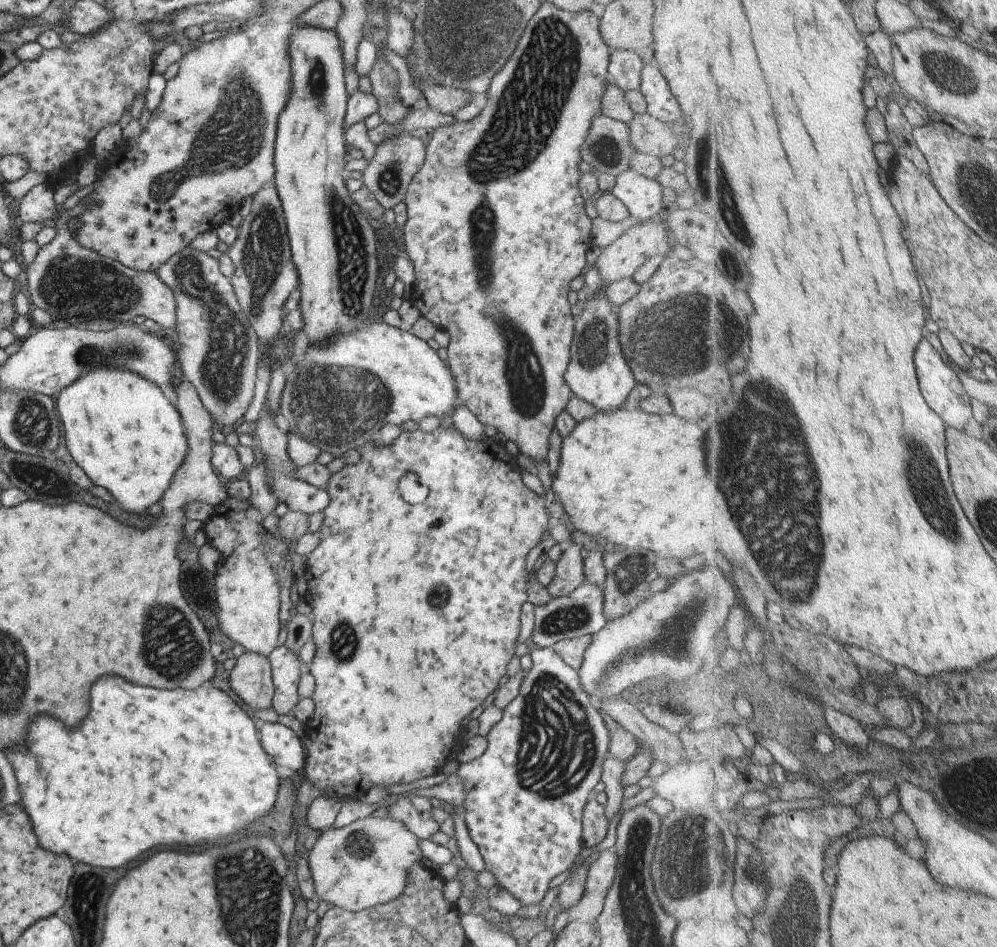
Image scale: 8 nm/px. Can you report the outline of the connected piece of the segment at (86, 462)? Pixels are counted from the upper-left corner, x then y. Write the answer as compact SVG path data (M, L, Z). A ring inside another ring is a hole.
M99 367L80 374L60 390L53 401L63 426L65 448L93 484L103 486L127 512L145 512L149 504L155 504L161 498L171 474L180 468L188 453L180 416L161 388L140 374L122 368Z

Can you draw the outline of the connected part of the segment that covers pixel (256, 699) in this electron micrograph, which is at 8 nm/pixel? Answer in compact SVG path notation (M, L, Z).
M245 651L236 658L228 674L230 689L251 710L272 707L273 687L266 657Z

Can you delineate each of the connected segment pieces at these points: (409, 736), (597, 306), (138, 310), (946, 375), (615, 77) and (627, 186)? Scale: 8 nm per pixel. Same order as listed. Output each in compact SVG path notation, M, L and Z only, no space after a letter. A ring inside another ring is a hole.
M453 425L447 428L439 426L428 432L417 428L412 431L402 430L386 446L367 441L358 448L358 453L359 460L355 464L343 462L339 470L329 475L325 490L328 503L322 510L320 529L315 533L317 546L306 556L304 575L307 585L304 598L311 607L310 640L313 641L315 651L307 667L314 680L314 691L310 696L314 712L305 723L305 734L310 743L305 749L306 759L302 772L321 793L327 797L337 797L341 802L349 797L359 798L360 794L371 788L371 784L391 786L435 775L445 762L453 758L461 741L455 736L461 720L496 690L497 682L505 674L506 664L513 656L519 632L519 614L527 600L525 590L529 574L525 572L525 555L540 542L541 534L551 523L543 497L537 496L523 484L515 457L507 454L503 445L493 438L483 436L481 440L467 440ZM406 472L415 472L418 484L427 486L425 502L405 504L401 500L397 482Z
M603 280L598 292L587 296L581 312L574 317L574 333L569 347L570 361L564 372L564 381L571 393L592 404L597 411L606 413L625 405L629 391L635 385L617 339L618 308L609 302L605 294L610 284Z
M88 196L80 199L72 208L61 213L55 220L57 234L51 242L38 247L37 254L25 267L25 282L31 295L31 304L44 310L52 320L65 320L70 325L87 322L91 318L109 318L122 323L133 321L135 316L153 320L161 327L174 328L174 296L155 272L136 271L119 264L98 252L78 244L66 229L71 216L95 206Z
M927 337L917 348L917 374L921 378L921 390L923 390L924 397L933 410L937 410L937 414L941 414L941 418L949 427L963 431L963 428L969 424L969 418L973 418L973 408L969 404L971 396L963 386L963 382L959 380L957 372L935 350L935 346L927 340Z
M612 50L607 63L607 78L614 84L612 90L637 89L642 69L640 55L632 50Z
M627 168L615 177L615 184L609 192L625 205L629 215L644 220L663 215L661 187L655 179Z

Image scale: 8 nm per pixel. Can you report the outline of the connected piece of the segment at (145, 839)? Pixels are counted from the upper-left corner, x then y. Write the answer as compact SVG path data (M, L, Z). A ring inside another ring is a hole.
M101 676L93 682L93 688L89 688L89 712L85 714L85 720L79 722L75 728L65 728L55 718L49 718L45 714L39 714L29 722L27 734L24 734L24 743L19 750L1 748L5 758L9 761L20 791L19 806L29 817L37 842L41 848L59 854L65 852L69 858L99 866L99 868L119 868L139 858L139 854L145 854L149 850L157 848L181 848L181 846L199 846L199 844L215 844L223 840L225 836L231 836L243 828L247 828L251 822L255 822L259 816L267 814L275 800L276 786L279 784L275 764L271 762L259 742L257 723L253 723L249 716L235 704L227 693L215 688L209 681L195 690L155 690L147 686L133 686L131 682L125 682L117 676Z

